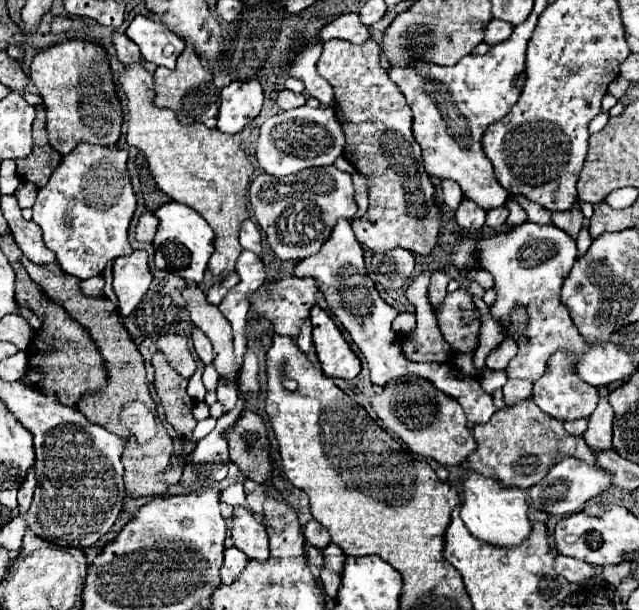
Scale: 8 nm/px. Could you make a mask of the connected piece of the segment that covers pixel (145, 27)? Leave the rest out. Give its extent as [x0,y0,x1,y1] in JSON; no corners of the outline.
[126,16,186,68]

